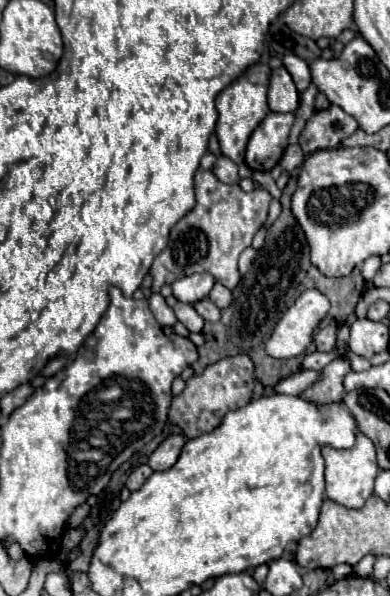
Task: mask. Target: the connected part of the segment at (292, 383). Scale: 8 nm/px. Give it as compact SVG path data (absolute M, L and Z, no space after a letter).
M300 370L284 380L280 380L274 388L274 392L282 392L282 394L302 394L306 388L310 388L312 384L316 384L318 380L322 380L322 372L318 370Z

